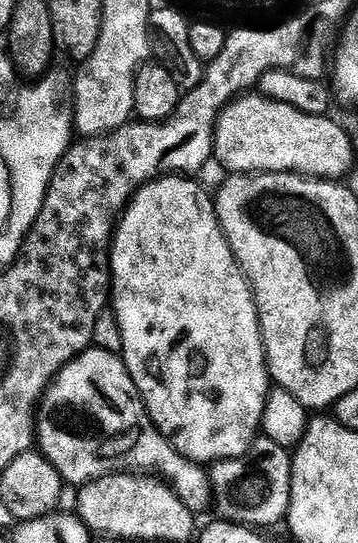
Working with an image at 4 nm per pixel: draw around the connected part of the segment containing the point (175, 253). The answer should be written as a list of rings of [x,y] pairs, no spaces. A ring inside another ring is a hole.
[[[170,176],[170,177],[168,177],[168,178],[159,178],[159,179],[156,179],[156,180],[154,180],[154,181],[152,181],[152,182],[150,182],[150,183],[149,183],[149,185],[147,185],[147,186],[143,186],[143,187],[141,187],[141,189],[140,189],[140,190],[138,190],[138,191],[137,191],[137,193],[136,193],[136,194],[134,194],[134,196],[133,196],[133,200],[132,200],[132,202],[130,202],[130,203],[129,203],[129,205],[128,205],[128,206],[126,206],[126,208],[125,208],[125,213],[124,213],[124,214],[122,214],[122,215],[121,215],[121,220],[120,220],[120,222],[118,222],[118,224],[117,224],[117,229],[116,229],[116,231],[115,231],[115,233],[114,233],[114,235],[113,235],[113,249],[112,249],[112,250],[110,250],[110,252],[109,252],[109,273],[110,273],[110,275],[111,275],[111,313],[112,313],[112,315],[113,315],[113,317],[114,317],[114,318],[116,318],[116,319],[117,319],[117,331],[119,331],[119,332],[120,332],[120,334],[121,334],[121,349],[120,349],[120,351],[119,351],[119,353],[120,353],[120,355],[121,355],[121,357],[122,357],[122,358],[124,358],[124,359],[125,359],[125,367],[126,367],[126,368],[127,368],[127,372],[131,372],[131,380],[135,380],[135,388],[139,388],[139,392],[140,392],[140,393],[141,393],[141,399],[143,399],[143,400],[144,400],[144,401],[145,401],[145,407],[146,407],[146,408],[147,408],[147,412],[148,412],[148,413],[149,413],[149,415],[150,415],[150,416],[151,416],[151,420],[152,420],[152,421],[153,421],[153,422],[154,422],[154,424],[155,424],[155,425],[156,425],[156,426],[157,426],[157,429],[158,429],[158,430],[160,430],[160,431],[161,431],[161,433],[162,433],[162,434],[164,434],[164,435],[165,435],[165,437],[166,437],[166,438],[168,438],[168,439],[170,439],[170,440],[171,440],[171,441],[172,441],[172,443],[173,443],[173,447],[175,447],[175,448],[176,448],[176,450],[177,450],[177,451],[178,451],[178,452],[179,452],[179,453],[180,453],[180,454],[182,454],[182,455],[183,455],[183,456],[184,456],[184,457],[185,457],[185,459],[187,459],[187,461],[188,461],[188,462],[196,462],[196,463],[198,463],[198,464],[206,464],[206,463],[205,463],[205,462],[225,462],[225,461],[227,461],[227,460],[228,460],[228,458],[233,458],[233,459],[232,459],[232,460],[240,460],[240,459],[242,459],[242,458],[244,458],[244,457],[246,457],[246,455],[248,455],[248,454],[249,454],[249,453],[250,453],[250,451],[252,451],[252,450],[253,450],[253,449],[254,449],[254,446],[255,446],[255,443],[253,443],[253,441],[255,441],[255,440],[256,440],[256,438],[257,438],[257,434],[258,434],[258,438],[259,438],[259,431],[260,431],[260,430],[261,430],[261,421],[262,421],[262,420],[263,420],[263,412],[264,412],[264,411],[265,411],[265,405],[266,405],[266,404],[267,404],[267,400],[268,400],[268,399],[269,399],[269,391],[270,391],[270,389],[271,389],[271,379],[270,379],[270,377],[269,377],[269,363],[268,363],[268,362],[266,362],[266,361],[265,361],[265,340],[264,340],[264,338],[262,338],[262,337],[261,337],[261,315],[260,315],[260,314],[258,314],[258,313],[257,313],[257,301],[255,301],[255,299],[254,299],[254,298],[253,298],[253,287],[252,287],[252,286],[250,286],[250,284],[249,284],[249,280],[248,280],[248,278],[246,278],[246,276],[245,276],[245,274],[244,274],[244,272],[242,272],[242,271],[241,271],[241,265],[240,265],[240,264],[239,264],[239,263],[237,263],[237,258],[236,258],[236,257],[235,257],[235,255],[234,255],[234,254],[233,254],[233,250],[232,250],[232,249],[231,249],[231,247],[229,247],[229,241],[228,241],[228,240],[226,240],[226,238],[225,238],[225,233],[223,233],[223,232],[222,232],[222,230],[221,230],[221,221],[220,221],[220,220],[219,220],[219,219],[218,219],[218,218],[217,218],[217,208],[216,208],[216,205],[215,205],[215,202],[214,202],[214,199],[213,199],[213,198],[212,198],[212,197],[211,197],[211,194],[208,194],[208,192],[207,192],[207,191],[205,191],[205,190],[204,190],[204,188],[203,188],[203,187],[201,187],[201,186],[200,186],[200,184],[199,184],[199,183],[197,183],[197,182],[193,182],[193,181],[197,181],[197,180],[194,180],[194,179],[193,179],[193,178],[192,178],[192,177],[189,177],[189,176]]]

